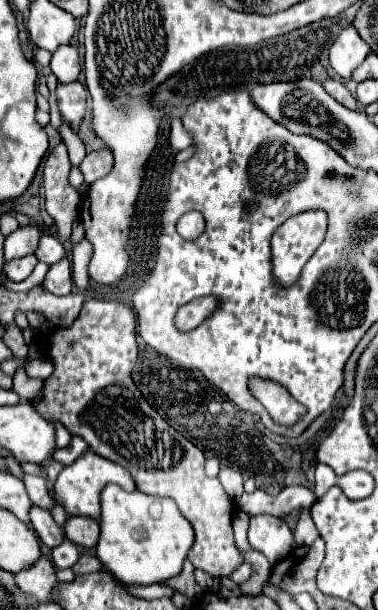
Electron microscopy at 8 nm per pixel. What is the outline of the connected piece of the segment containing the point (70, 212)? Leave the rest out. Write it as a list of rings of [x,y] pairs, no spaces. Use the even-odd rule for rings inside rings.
[[[60,142],[44,162],[44,188],[46,188],[46,210],[56,222],[60,238],[66,242],[72,232],[72,222],[78,216],[80,196],[68,184],[70,160],[66,144]]]

